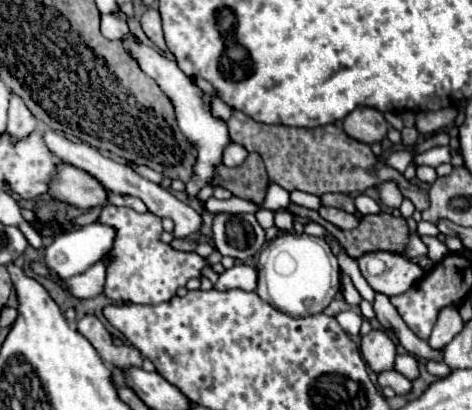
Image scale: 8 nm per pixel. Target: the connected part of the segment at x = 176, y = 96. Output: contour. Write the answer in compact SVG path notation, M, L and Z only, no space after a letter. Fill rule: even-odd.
M125 33L121 37L123 47L127 49L127 53L131 53L131 57L135 57L139 69L143 69L149 77L153 77L157 81L157 85L167 93L167 97L173 101L175 105L175 113L177 113L177 121L179 121L179 129L183 131L183 135L197 147L197 163L195 163L195 171L193 171L193 179L187 183L185 193L195 197L199 193L201 187L205 187L209 183L209 179L213 177L215 165L221 163L221 151L223 147L231 141L229 133L227 133L227 125L225 121L219 121L215 117L211 117L209 113L209 105L203 105L201 97L203 91L197 87L197 83L187 77L173 59L167 59L165 55L161 55L157 49L145 45L143 41L139 41L139 37L135 33Z

